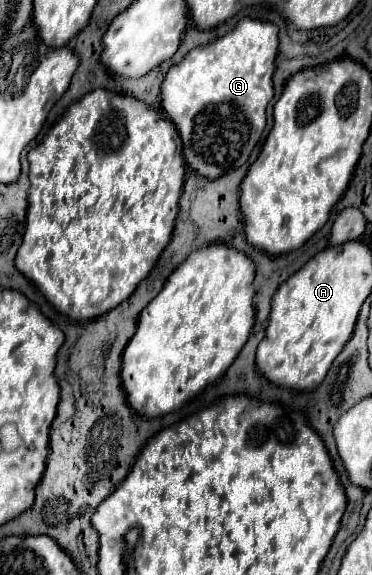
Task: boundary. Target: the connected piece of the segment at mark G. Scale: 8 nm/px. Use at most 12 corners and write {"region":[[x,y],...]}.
{"region":[[241,19],[161,83],[187,165],[239,169],[267,125],[277,27]]}

